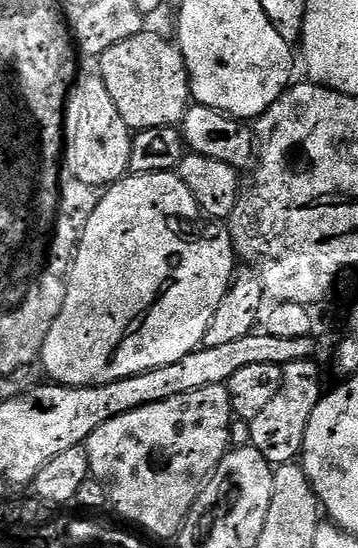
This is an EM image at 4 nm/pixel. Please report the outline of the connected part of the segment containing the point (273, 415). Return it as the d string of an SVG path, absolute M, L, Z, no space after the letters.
M309 359L282 365L279 374L279 386L276 388L273 398L261 409L261 414L257 414L250 420L250 447L257 449L261 454L261 458L265 458L273 466L292 463L302 451L305 426L321 395L321 387L319 388L319 368L315 363L314 359Z

